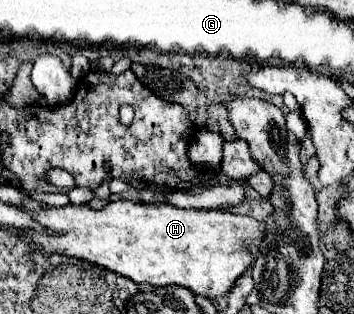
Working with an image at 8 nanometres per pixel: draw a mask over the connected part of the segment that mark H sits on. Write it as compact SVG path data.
M116 200L116 202L110 202L106 204L104 208L100 210L92 210L92 208L86 208L86 206L76 206L76 204L68 204L68 206L62 206L62 208L50 208L46 212L34 212L34 218L36 222L40 222L42 226L46 226L48 230L52 230L52 234L28 234L24 232L32 242L34 242L34 248L42 248L44 254L52 254L52 252L58 252L58 254L66 254L66 256L74 256L74 258L82 258L82 260L88 260L92 264L98 264L102 268L108 268L116 274L122 274L134 282L146 282L150 286L170 286L170 284L178 284L178 286L184 286L188 290L192 290L196 296L206 296L206 298L220 298L220 296L226 296L232 292L232 288L236 286L236 280L244 274L244 270L248 270L252 266L252 260L256 260L256 248L260 246L260 240L264 240L264 232L266 232L266 224L252 218L252 216L240 216L240 214L232 214L232 212L226 212L226 210L196 210L196 208L178 208L178 206L170 206L170 204L140 204L140 202L134 202L134 200Z

